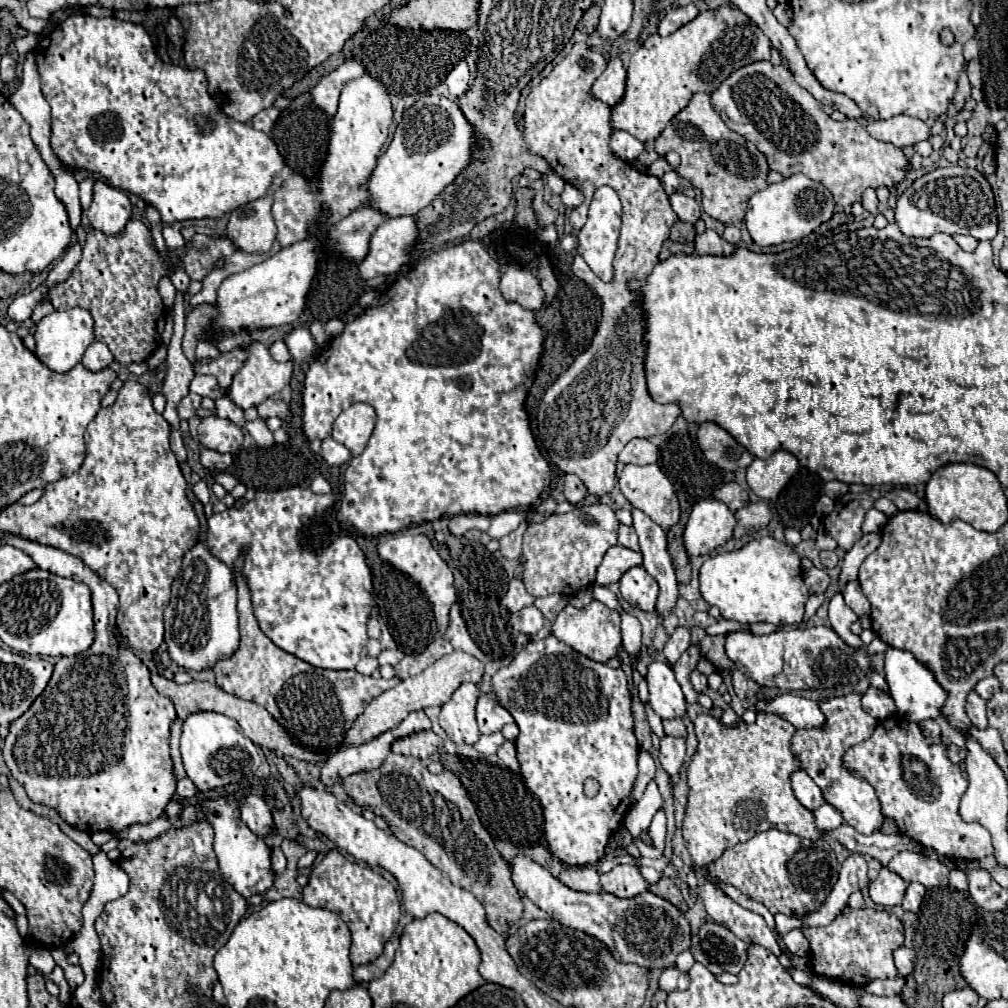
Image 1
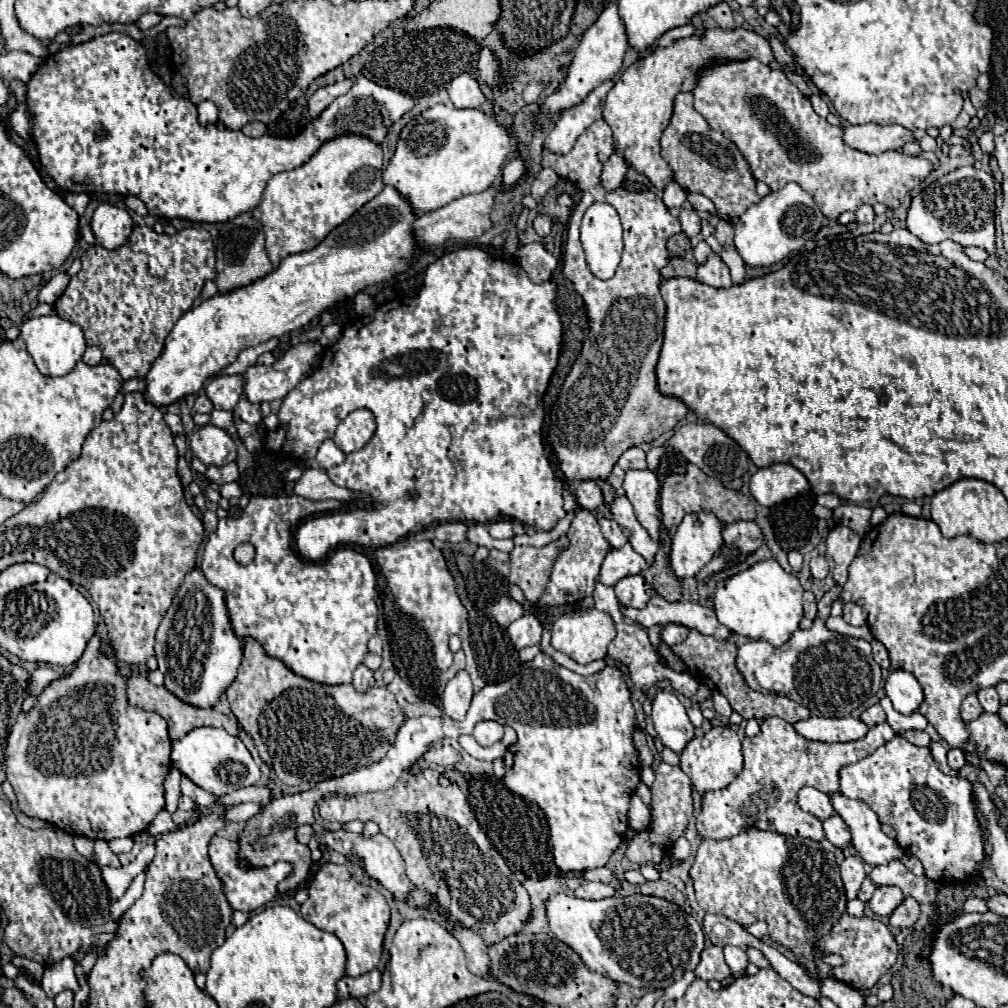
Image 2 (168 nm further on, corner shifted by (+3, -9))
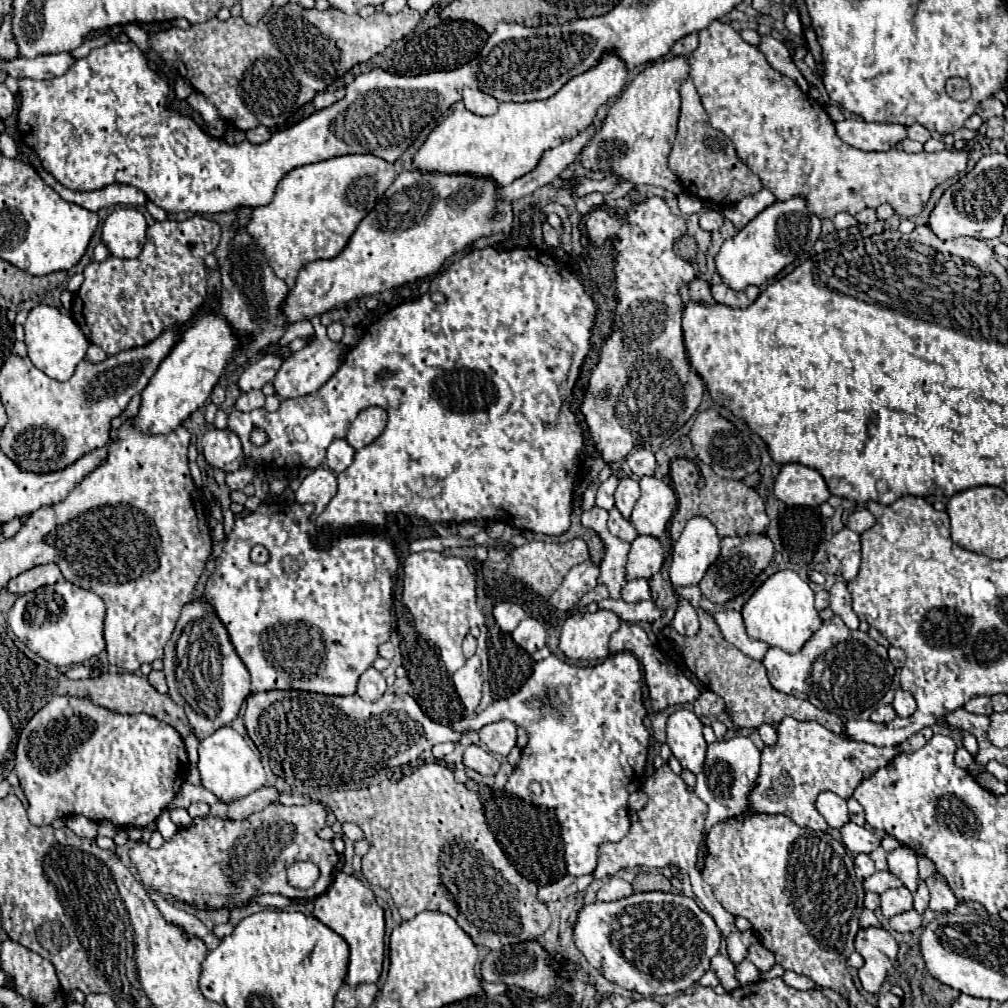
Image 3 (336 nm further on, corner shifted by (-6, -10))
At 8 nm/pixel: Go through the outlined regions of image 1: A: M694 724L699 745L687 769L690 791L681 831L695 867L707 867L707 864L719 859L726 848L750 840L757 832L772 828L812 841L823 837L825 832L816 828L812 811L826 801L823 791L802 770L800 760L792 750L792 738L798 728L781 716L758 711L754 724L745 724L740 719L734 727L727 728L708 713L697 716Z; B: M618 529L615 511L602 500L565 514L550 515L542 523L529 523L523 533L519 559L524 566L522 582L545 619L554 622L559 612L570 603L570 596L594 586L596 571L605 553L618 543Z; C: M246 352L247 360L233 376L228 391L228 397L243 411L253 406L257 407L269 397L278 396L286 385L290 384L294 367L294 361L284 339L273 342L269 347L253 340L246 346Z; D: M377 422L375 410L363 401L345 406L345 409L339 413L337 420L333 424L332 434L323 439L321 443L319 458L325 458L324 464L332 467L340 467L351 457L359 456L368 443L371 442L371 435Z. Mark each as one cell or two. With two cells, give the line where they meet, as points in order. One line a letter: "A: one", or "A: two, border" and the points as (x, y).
A: two, border (801, 770), (798, 769), (790, 777), (791, 789), (794, 796), (811, 811)
B: two, border (569, 597), (562, 593), (550, 593), (534, 599)
C: two, border (268, 347), (269, 352), (276, 361), (291, 361)
D: two, border (330, 435), (342, 443), (352, 456)

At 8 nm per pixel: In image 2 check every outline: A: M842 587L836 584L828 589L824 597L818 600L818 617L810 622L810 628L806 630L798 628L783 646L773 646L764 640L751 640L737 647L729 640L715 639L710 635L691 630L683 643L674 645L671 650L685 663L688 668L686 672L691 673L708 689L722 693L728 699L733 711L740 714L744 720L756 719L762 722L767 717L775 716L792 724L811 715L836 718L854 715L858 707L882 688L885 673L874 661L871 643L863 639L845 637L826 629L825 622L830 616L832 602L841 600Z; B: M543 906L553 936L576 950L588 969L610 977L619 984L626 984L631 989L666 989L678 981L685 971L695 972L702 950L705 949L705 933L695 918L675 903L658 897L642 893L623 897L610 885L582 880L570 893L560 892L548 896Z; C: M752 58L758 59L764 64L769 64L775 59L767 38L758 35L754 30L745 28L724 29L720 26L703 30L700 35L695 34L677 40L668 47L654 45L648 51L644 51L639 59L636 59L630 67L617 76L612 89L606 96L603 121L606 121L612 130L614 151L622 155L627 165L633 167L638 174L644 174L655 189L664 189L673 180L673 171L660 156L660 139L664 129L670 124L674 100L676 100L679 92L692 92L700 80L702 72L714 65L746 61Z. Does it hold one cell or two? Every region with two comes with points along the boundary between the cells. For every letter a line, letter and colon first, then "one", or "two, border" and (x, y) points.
A: two, border (737, 647), (734, 666), (750, 688), (783, 694), (805, 706), (811, 714)
B: two, border (570, 893), (586, 899), (599, 899), (616, 894)
C: one

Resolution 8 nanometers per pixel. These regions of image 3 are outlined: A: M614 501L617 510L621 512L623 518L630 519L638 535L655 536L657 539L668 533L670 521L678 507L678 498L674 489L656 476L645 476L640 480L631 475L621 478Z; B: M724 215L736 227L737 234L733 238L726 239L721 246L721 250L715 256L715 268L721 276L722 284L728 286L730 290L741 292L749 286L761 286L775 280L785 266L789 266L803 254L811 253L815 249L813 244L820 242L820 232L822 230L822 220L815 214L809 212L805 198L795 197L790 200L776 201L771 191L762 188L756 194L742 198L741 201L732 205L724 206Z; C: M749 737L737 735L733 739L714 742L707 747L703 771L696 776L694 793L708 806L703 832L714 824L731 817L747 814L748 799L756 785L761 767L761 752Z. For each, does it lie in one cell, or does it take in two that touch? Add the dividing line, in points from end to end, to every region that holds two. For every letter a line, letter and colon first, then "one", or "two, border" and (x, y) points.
A: two, border (639, 480), (639, 494), (629, 514), (630, 518)
B: two, border (776, 201), (765, 207), (737, 229)
C: one

